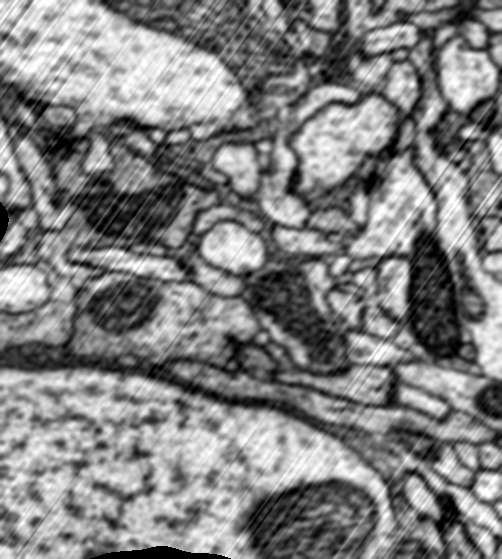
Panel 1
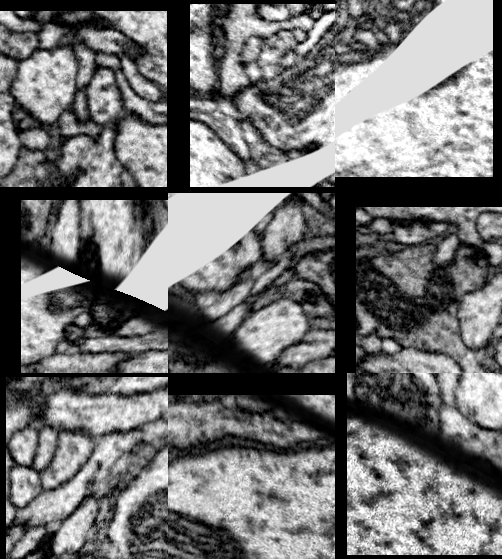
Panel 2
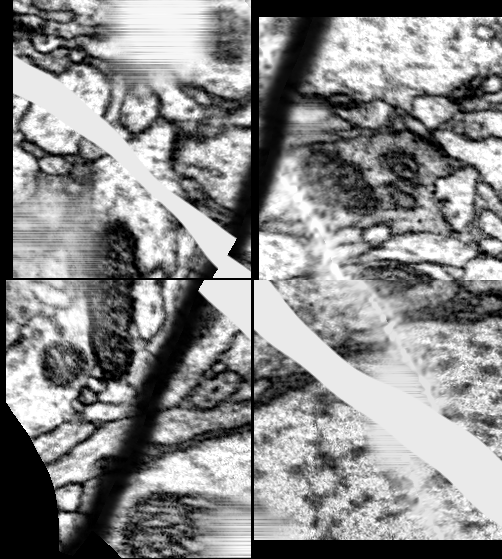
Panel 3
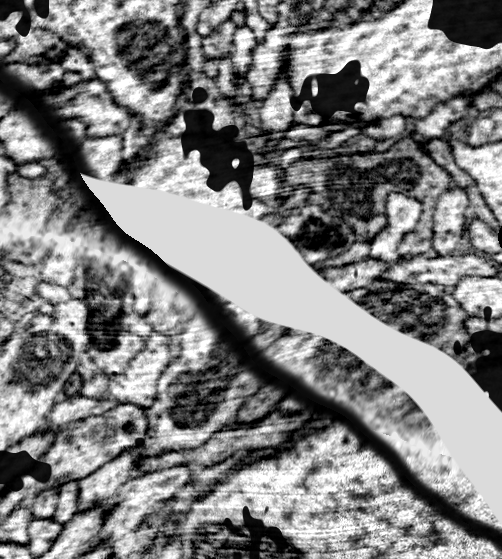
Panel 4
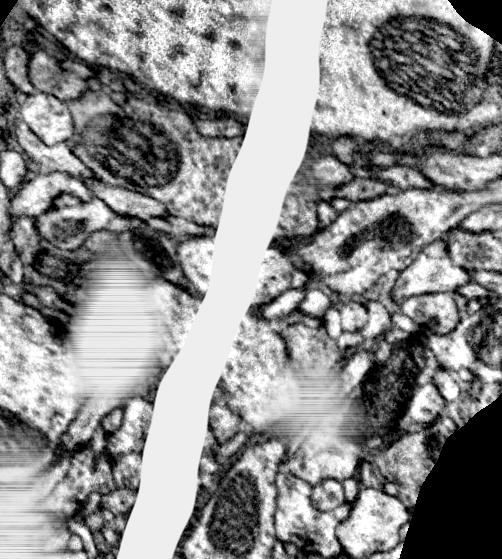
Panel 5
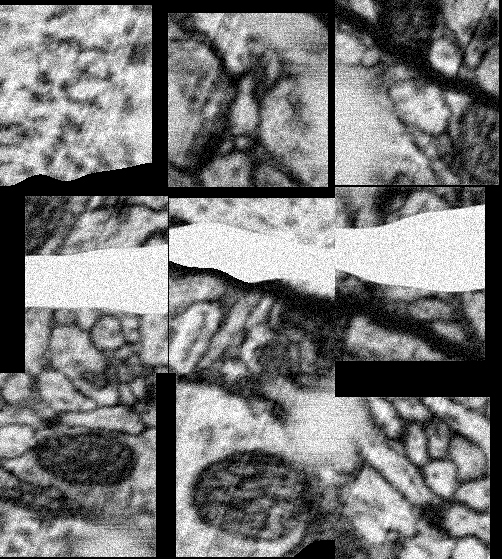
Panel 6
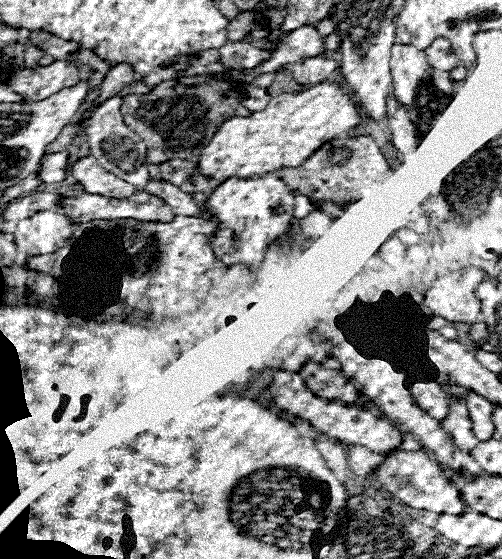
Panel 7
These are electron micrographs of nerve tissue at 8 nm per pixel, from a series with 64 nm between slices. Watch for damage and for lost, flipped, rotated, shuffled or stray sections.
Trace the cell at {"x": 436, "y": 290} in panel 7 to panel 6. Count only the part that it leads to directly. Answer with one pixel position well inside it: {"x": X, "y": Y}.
{"x": 424, "y": 106}

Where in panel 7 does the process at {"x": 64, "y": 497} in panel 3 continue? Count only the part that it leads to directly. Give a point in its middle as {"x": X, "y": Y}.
{"x": 479, "y": 411}

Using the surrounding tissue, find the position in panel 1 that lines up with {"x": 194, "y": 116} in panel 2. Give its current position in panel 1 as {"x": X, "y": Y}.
{"x": 332, "y": 103}

